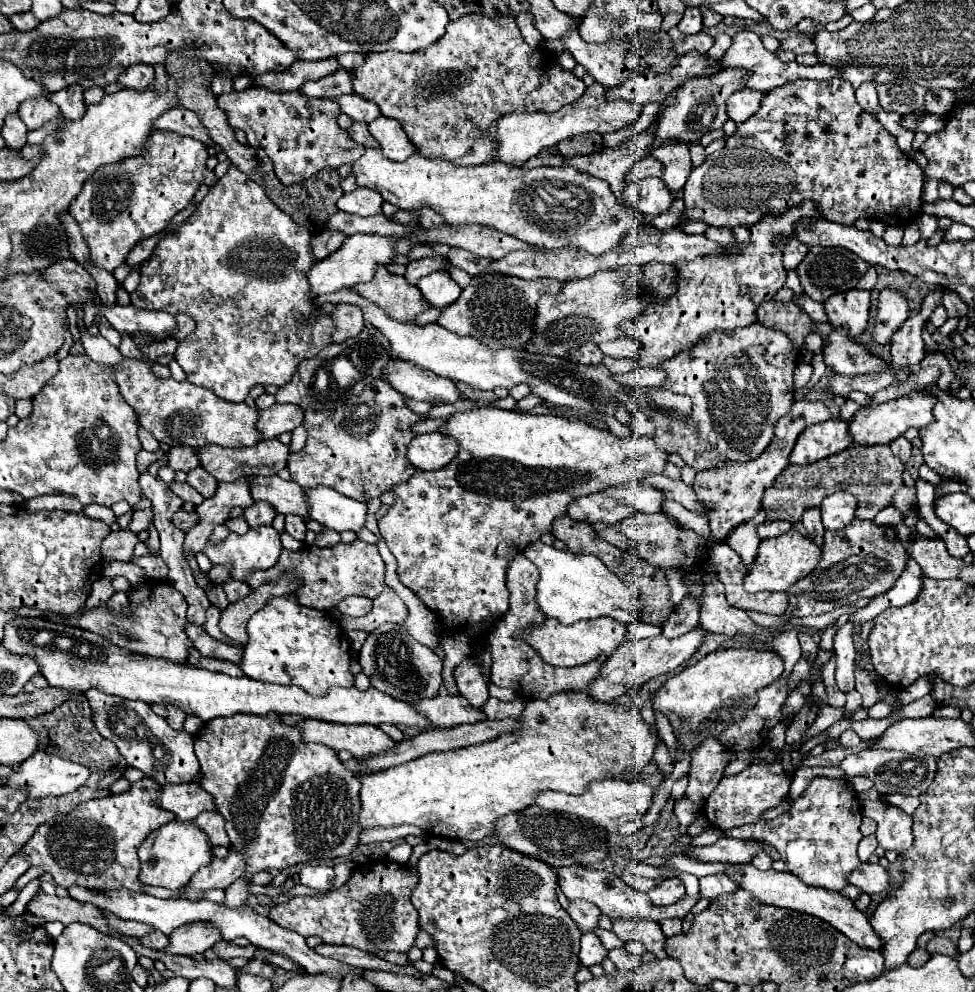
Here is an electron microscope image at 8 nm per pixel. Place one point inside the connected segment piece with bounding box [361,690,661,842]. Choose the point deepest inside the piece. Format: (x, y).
(565, 742)

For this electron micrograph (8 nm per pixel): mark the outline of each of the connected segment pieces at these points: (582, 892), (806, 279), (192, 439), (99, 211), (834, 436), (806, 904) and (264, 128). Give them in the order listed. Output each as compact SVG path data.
M589 866L559 868L557 878L559 878L559 888L567 896L567 900L577 900L577 898L587 900L587 902L595 904L603 914L607 914L611 918L645 918L645 920L653 920L653 922L661 922L665 918L685 918L689 914L689 910L701 900L701 894L685 896L677 904L671 904L669 908L657 908L657 906L651 904L647 894L637 892L627 882L623 882L619 876L615 876L611 872L605 872L605 870L589 868Z
M815 246L807 252L807 256L803 258L803 262L797 266L797 276L801 280L801 288L803 292L817 300L817 302L825 302L829 296L845 292L845 290L853 290L857 288L859 280L863 278L863 274L867 272L869 264L865 260L861 260L859 256L855 256L849 250L843 248L821 248Z
M125 360L121 366L115 366L115 380L121 386L121 394L125 396L125 400L137 410L139 424L147 428L161 444L193 448L219 444L227 448L241 448L253 446L263 438L255 428L259 416L257 408L247 406L245 402L229 404L227 400L221 400L213 392L187 380L159 380L151 374L151 366L147 362Z
M157 130L149 136L149 152L97 168L69 206L69 214L83 230L95 266L113 272L137 242L165 230L171 218L191 202L201 184L213 186L217 176L207 168L207 158L207 148L199 140Z
M833 418L829 422L813 424L801 432L797 444L789 456L791 464L809 464L821 458L833 456L853 444L849 436L849 424L841 418Z
M741 864L737 870L727 872L727 876L731 880L735 880L743 890L749 890L757 898L761 898L763 904L773 904L777 908L789 908L789 910L795 910L795 912L803 912L803 914L811 914L815 918L821 918L861 948L871 948L871 950L877 950L877 952L881 952L881 948L883 948L881 938L873 932L867 914L859 912L853 906L853 900L839 894L839 892L829 892L825 888L809 888L807 884L801 884L801 880L797 880L797 876L793 876L791 872L775 872L775 870L761 872L751 864Z
M251 86L241 92L221 94L217 98L221 110L227 112L229 126L239 128L247 134L247 142L253 148L263 148L273 160L277 178L283 184L297 184L321 168L339 168L361 158L363 146L353 142L347 130L341 130L337 116L341 108L335 100L313 100L301 96L301 92L273 92L263 86Z

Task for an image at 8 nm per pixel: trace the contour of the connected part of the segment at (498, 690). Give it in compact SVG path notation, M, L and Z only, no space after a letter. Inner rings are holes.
M489 686L489 694L493 696L493 698L499 698L499 700L515 700L517 698L517 694L515 694L515 690L509 690L509 688L501 688L501 686Z

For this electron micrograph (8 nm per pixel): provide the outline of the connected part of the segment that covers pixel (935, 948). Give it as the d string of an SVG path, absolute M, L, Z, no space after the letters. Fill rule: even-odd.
M935 936L929 944L927 944L927 952L931 954L947 954L947 956L959 956L959 950L957 950L957 944L949 938L943 938L943 936Z

